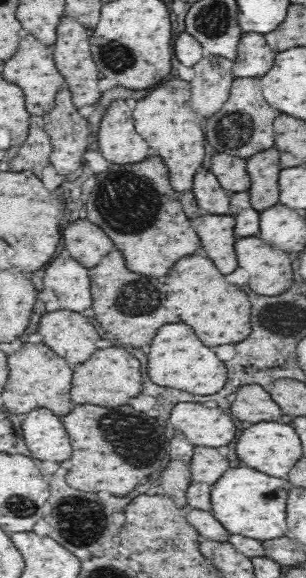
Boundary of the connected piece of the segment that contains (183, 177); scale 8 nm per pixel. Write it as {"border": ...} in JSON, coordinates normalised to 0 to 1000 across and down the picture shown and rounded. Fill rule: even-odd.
{"border":[[[542,137],[458,171],[431,196],[451,234],[464,234],[549,285],[562,324],[588,336],[627,329],[634,299],[667,275],[667,230],[654,227],[647,199],[621,185],[621,144],[595,137]]]}

